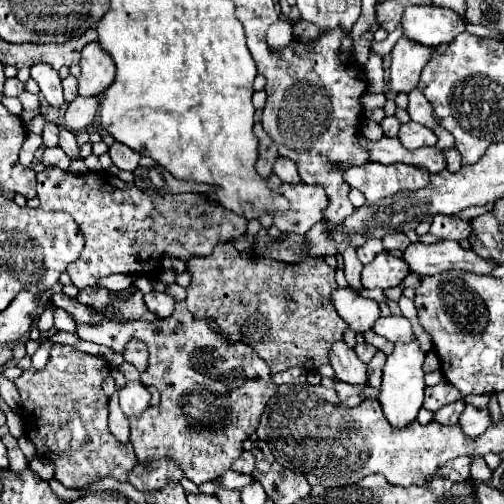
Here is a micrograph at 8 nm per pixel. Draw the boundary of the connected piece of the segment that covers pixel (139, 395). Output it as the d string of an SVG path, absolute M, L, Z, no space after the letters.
M140 381L128 383L120 391L120 407L128 419L142 415L150 407L150 393L146 391L146 387Z

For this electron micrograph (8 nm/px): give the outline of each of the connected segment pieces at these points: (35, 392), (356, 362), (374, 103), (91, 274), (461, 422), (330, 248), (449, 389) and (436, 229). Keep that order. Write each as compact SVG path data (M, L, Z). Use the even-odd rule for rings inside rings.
M54 345L50 361L40 373L22 373L14 381L22 399L20 415L24 421L24 435L34 443L38 457L46 457L54 463L54 479L58 479L64 487L84 489L104 477L128 481L130 471L138 463L132 445L118 443L108 429L108 397L102 391L102 381L108 373L110 367L104 357L76 351L70 345Z
M344 341L332 343L328 357L336 373L336 379L350 385L366 385L366 365L356 357L356 353Z
M364 93L361 97L361 104L364 109L374 109L374 107L384 107L386 97L384 95L374 95L374 93Z
M46 167L38 173L38 199L42 211L68 211L83 233L86 245L80 257L66 268L78 289L96 285L112 273L158 273L158 259L164 253L176 255L184 262L196 255L208 255L216 243L244 237L248 225L244 217L202 195L150 197L134 183L124 183L106 171L84 177L70 175L58 167Z
M466 405L466 409L462 411L460 419L458 419L458 427L464 429L466 435L470 437L476 437L476 435L482 435L486 427L490 427L490 415L488 411L480 411L472 405Z
M316 223L306 233L306 237L310 241L310 257L326 257L326 255L334 255L336 253L336 247L334 247L332 239L328 239L328 235L324 235L322 223Z
M442 379L438 385L426 387L424 407L426 407L428 411L436 413L440 407L444 407L444 405L448 405L448 403L452 403L452 401L458 401L458 397L460 397L460 393L458 393L452 385L448 385L448 381Z
M434 215L434 223L430 227L430 233L434 237L438 237L440 241L442 239L466 239L470 235L472 227L470 227L470 221L464 221L464 219L454 219L454 217L448 217L448 215Z

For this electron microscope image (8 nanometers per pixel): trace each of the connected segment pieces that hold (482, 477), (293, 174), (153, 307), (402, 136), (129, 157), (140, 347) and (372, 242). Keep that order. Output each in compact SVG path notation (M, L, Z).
M477 457L474 459L471 468L471 476L474 480L485 482L492 478L493 472L487 466L483 457Z
M278 157L274 163L274 173L280 177L282 183L300 183L296 165L292 161L288 161L286 157Z
M164 291L144 293L144 301L146 301L146 307L152 313L156 313L160 319L168 317L174 311L174 299L168 293L164 293Z
M408 121L406 125L400 125L398 139L406 149L420 149L420 147L436 145L436 135L428 127L424 127L420 123L414 123L414 121Z
M114 143L108 149L108 153L112 157L112 163L122 171L134 171L140 163L140 157L142 157L138 151L132 151L130 147L126 147L122 143Z
M132 339L124 353L124 359L132 363L138 371L144 371L148 365L148 345L140 343L140 339Z
M370 237L360 249L358 249L358 259L366 265L370 263L378 253L384 251L384 245L382 245L382 239L376 239L376 237Z

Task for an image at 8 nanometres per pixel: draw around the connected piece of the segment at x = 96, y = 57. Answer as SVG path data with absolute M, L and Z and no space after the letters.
M88 43L82 49L80 67L82 75L78 77L78 93L84 97L102 95L116 79L116 67L112 59L100 49L98 43Z

